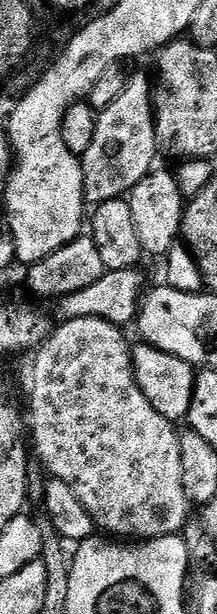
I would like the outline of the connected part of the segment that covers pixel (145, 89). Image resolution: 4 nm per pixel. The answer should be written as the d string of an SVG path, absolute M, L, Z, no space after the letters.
M129 79L126 90L99 113L96 133L90 146L82 153L86 177L86 196L93 205L108 200L127 197L146 174L153 171L156 160L156 109L154 107L154 84L150 79Z

